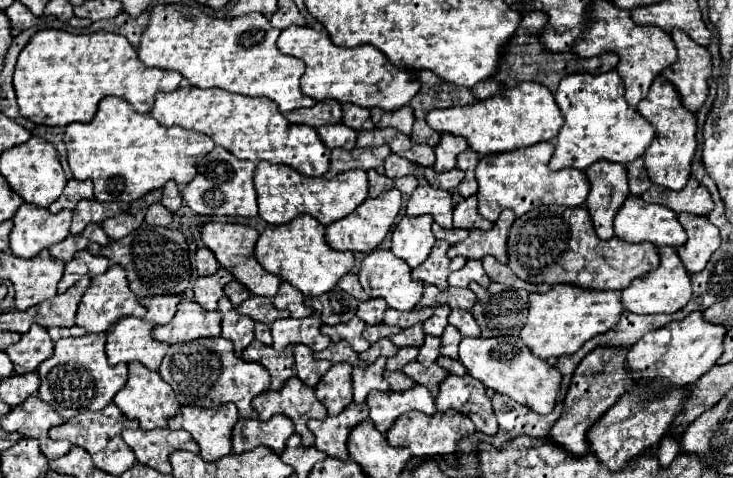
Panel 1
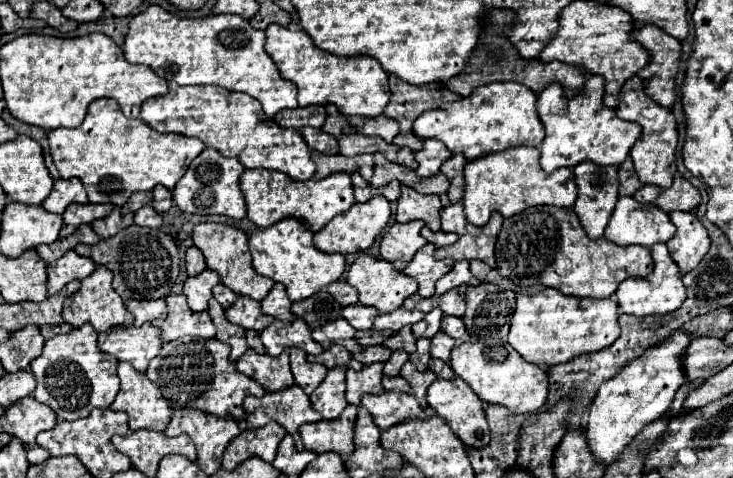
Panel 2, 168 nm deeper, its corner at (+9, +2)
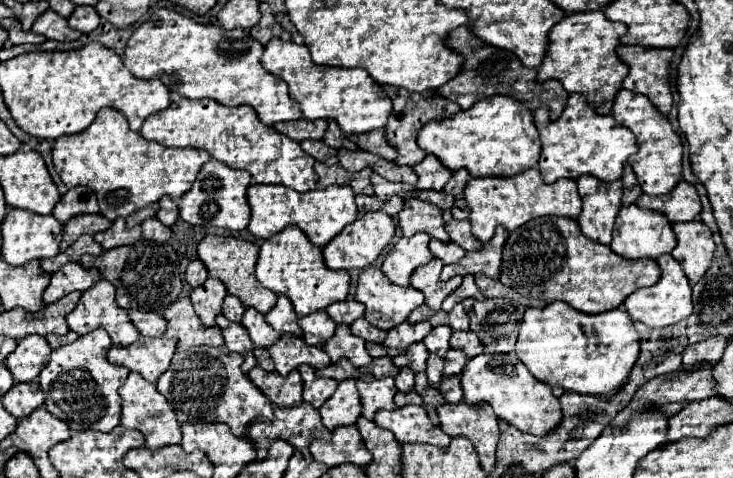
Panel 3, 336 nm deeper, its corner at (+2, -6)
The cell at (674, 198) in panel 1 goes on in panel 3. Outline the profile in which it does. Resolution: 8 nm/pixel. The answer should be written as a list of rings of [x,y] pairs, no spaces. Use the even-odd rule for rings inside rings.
[[[679,181],[669,195],[659,195],[659,197],[641,195],[641,199],[637,199],[637,205],[643,209],[653,209],[663,213],[667,219],[671,219],[671,223],[693,221],[701,213],[701,201],[697,189],[687,181]]]

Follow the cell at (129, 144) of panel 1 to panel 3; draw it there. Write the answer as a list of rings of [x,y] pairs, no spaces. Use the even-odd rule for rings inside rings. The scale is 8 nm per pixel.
[[[101,109],[85,131],[59,137],[51,153],[55,171],[67,189],[77,185],[91,187],[99,199],[101,215],[109,221],[129,217],[133,211],[157,203],[163,195],[177,201],[191,189],[203,163],[211,159],[203,149],[171,149],[143,139],[129,129],[125,115],[117,109]]]

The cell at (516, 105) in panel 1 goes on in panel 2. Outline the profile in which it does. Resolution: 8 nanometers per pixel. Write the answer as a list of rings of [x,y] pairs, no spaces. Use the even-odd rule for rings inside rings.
[[[490,83],[478,87],[472,95],[454,101],[442,109],[424,111],[412,131],[422,139],[440,139],[452,153],[464,153],[466,159],[478,159],[490,153],[504,151],[508,147],[540,147],[544,139],[542,121],[536,111],[538,97],[520,83]]]

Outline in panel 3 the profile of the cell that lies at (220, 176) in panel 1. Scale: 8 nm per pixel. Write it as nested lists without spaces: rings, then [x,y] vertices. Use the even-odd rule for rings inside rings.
[[[217,159],[207,161],[193,187],[179,199],[179,215],[183,221],[191,225],[207,225],[207,227],[223,227],[231,231],[241,231],[249,225],[251,209],[247,203],[247,187],[251,185],[251,175],[241,169],[231,169]]]

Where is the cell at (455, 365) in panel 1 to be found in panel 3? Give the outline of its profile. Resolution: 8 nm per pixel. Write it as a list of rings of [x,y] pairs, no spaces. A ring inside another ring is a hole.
[[[443,377],[439,391],[443,393],[447,403],[461,403],[463,391],[461,391],[461,379],[459,377]]]

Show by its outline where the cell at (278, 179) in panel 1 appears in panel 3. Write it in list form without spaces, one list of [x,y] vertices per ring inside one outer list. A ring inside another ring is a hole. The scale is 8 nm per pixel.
[[[251,185],[247,199],[251,205],[251,223],[247,229],[261,239],[269,239],[287,225],[295,225],[309,237],[311,243],[325,247],[345,225],[353,223],[359,215],[355,207],[355,193],[347,185],[333,185],[323,191],[305,193],[297,193],[283,185]]]

